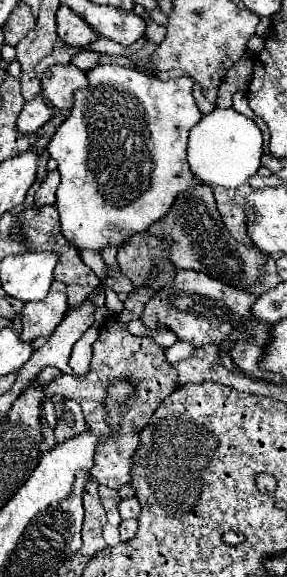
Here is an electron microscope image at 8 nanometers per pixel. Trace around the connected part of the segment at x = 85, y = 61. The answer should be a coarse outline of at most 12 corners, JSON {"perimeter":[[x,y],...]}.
{"perimeter":[[80,51],[72,65],[88,71],[98,65],[100,53]]}

